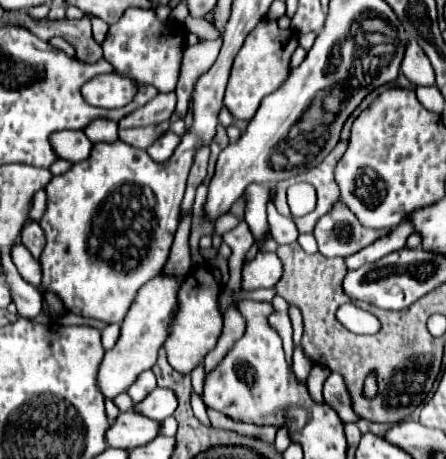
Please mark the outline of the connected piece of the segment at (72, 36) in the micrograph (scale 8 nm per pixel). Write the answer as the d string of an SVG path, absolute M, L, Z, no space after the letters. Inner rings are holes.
M24 17L26 21L18 23L28 27L34 35L38 35L40 39L44 39L44 31L50 31L50 35L58 35L64 37L70 45L74 45L76 49L76 57L80 55L78 61L84 63L96 63L102 59L102 47L94 41L92 37L92 29L90 29L90 21L84 17L80 21L72 21L72 19L62 19L62 21L38 21L38 19L30 19Z

